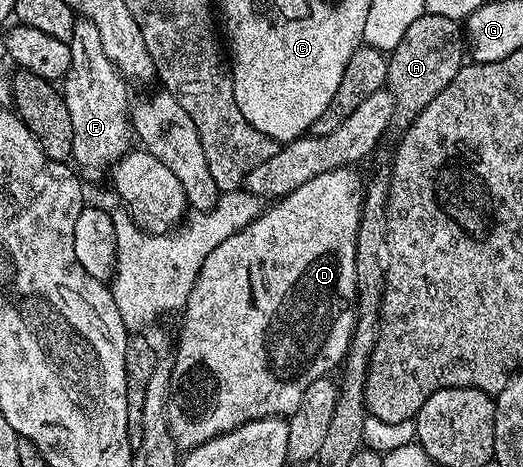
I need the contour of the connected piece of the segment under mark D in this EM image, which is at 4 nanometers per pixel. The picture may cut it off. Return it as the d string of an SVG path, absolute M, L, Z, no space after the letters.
M353 166L337 167L328 173L320 173L320 177L312 177L312 181L304 181L300 189L281 196L277 201L265 208L240 233L232 233L228 241L216 245L212 253L204 261L200 273L196 277L196 285L188 297L184 310L181 312L182 333L178 345L178 356L172 362L170 372L170 395L166 399L166 419L179 449L189 449L204 445L212 437L224 434L225 431L236 429L253 419L264 417L289 417L300 405L304 397L304 389L312 385L312 381L323 378L330 370L337 368L346 358L346 350L354 332L358 290L356 289L356 237L360 229L362 216L362 196L364 179L354 172Z

